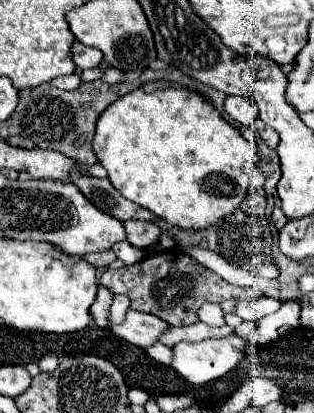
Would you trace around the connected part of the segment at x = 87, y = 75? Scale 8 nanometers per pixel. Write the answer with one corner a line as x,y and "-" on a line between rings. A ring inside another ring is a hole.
100,62
96,68
88,68
88,70
84,70
84,72
82,72
82,80
84,80
84,82
100,80
100,78
102,78
102,74
104,74
104,68
106,68
106,66
110,66
110,64

